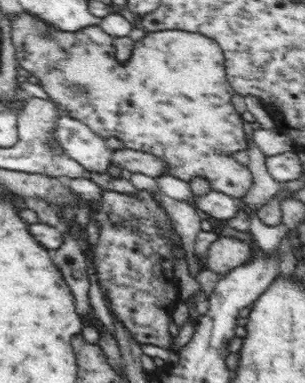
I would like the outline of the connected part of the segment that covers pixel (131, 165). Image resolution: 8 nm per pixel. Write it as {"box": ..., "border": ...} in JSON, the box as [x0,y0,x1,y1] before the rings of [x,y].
{"box":[111,148,170,178],"border":[[[129,148],[113,150],[111,161],[115,165],[127,168],[132,173],[139,172],[154,178],[170,174],[167,162],[162,161],[161,158]]]}

